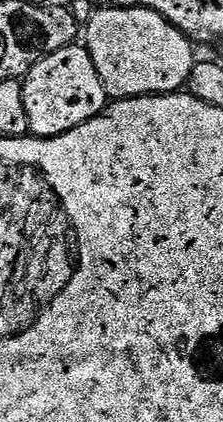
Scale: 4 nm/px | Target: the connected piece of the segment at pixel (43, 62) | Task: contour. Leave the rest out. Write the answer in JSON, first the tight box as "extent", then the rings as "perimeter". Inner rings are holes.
{"extent":[21,46,110,139],"perimeter":[[[88,46],[64,47],[42,59],[30,69],[21,83],[23,109],[29,122],[28,134],[38,139],[59,137],[87,121],[96,119],[110,102],[103,81],[91,61]]]}

